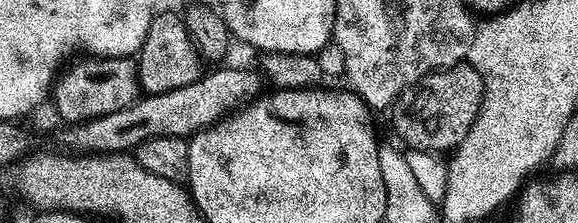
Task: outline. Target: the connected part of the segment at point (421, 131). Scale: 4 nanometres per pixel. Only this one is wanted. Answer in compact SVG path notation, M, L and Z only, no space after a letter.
M468 62L454 64L450 68L442 68L439 72L430 72L424 79L419 80L413 88L402 93L392 105L394 112L394 128L400 139L406 143L407 149L415 148L425 152L449 153L458 147L460 142L472 130L472 122L480 114L482 99L484 98L484 82L480 74Z

